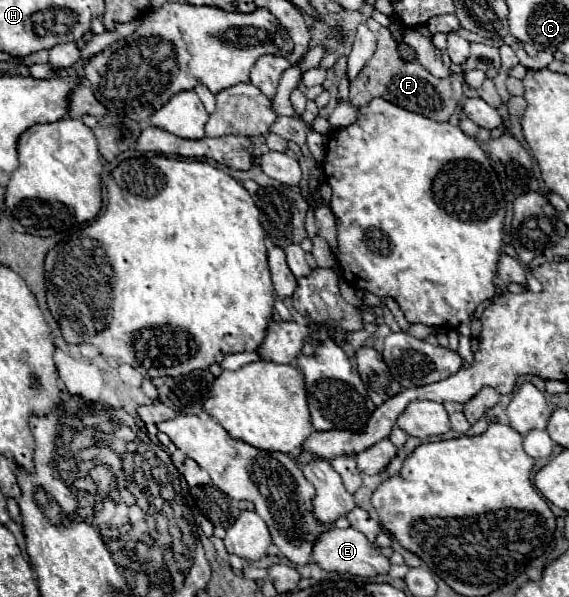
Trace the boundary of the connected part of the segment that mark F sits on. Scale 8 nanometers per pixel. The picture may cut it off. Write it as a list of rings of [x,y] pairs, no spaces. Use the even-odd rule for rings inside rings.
[[[368,18],[366,26],[376,32],[378,48],[372,54],[372,58],[366,62],[366,66],[358,72],[358,76],[350,82],[350,104],[352,106],[366,106],[372,98],[384,98],[404,110],[422,114],[426,118],[432,118],[436,122],[448,122],[452,112],[458,106],[458,100],[462,98],[462,82],[452,74],[448,78],[436,78],[430,72],[426,72],[416,62],[404,62],[398,56],[398,44],[392,38],[392,32],[372,18]]]

